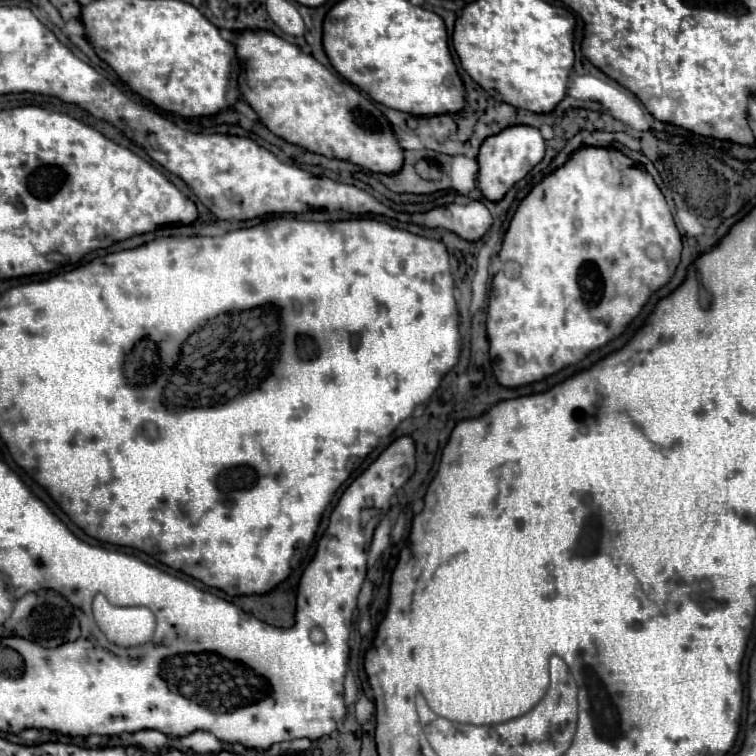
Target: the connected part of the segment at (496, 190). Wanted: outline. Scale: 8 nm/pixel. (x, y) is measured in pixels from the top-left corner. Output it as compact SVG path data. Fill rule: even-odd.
M505 127L501 135L491 135L479 147L479 173L477 173L477 187L489 201L499 201L505 193L523 179L545 155L545 139L541 137L537 127Z

